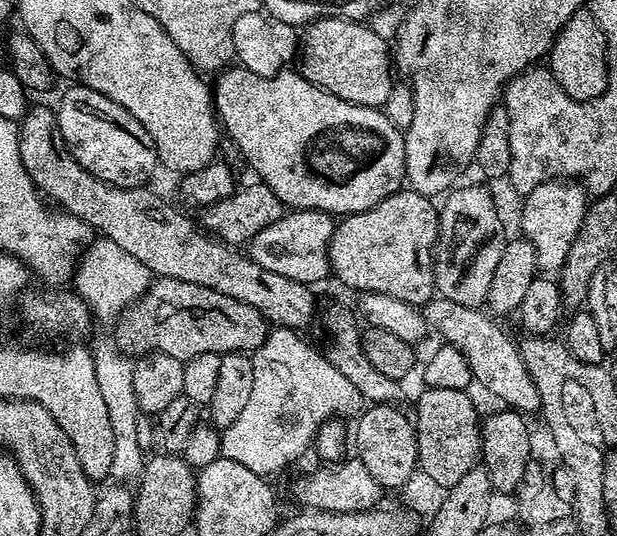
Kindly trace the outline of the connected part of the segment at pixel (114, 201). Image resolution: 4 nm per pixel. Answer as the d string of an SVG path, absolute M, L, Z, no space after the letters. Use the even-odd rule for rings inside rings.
M52 106L33 107L26 110L25 116L19 121L19 157L23 161L23 169L31 177L31 181L44 195L50 195L62 207L64 212L87 221L94 232L115 241L116 245L125 249L131 257L135 257L154 276L164 279L187 281L191 285L203 285L207 289L215 289L227 297L235 297L235 301L243 301L255 309L273 327L292 327L302 329L318 314L317 299L313 296L314 288L307 283L291 281L291 277L283 277L283 273L271 273L271 269L263 269L244 250L230 245L217 238L216 235L202 229L196 222L193 223L181 211L176 211L165 199L160 199L148 186L116 187L103 182L99 177L87 173L79 161L65 146L61 130L57 128L57 117Z

